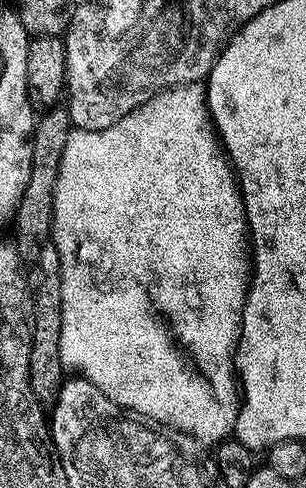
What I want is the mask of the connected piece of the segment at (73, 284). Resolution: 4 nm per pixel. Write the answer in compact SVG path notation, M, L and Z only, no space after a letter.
M188 84L176 86L174 90L164 90L162 94L154 94L148 102L124 118L114 119L103 130L72 129L59 165L55 185L55 219L51 225L51 234L55 237L55 247L59 253L59 356L64 367L73 366L77 369L74 371L88 378L99 391L109 396L109 400L124 410L160 427L172 426L208 448L224 441L235 429L238 403L233 379L233 355L239 341L239 325L243 323L243 305L247 303L249 285L249 231L243 200L232 171L222 161L224 159L217 147L216 135L209 125L204 87Z

